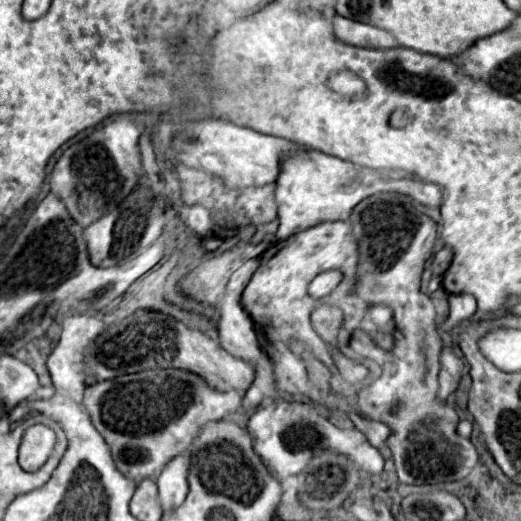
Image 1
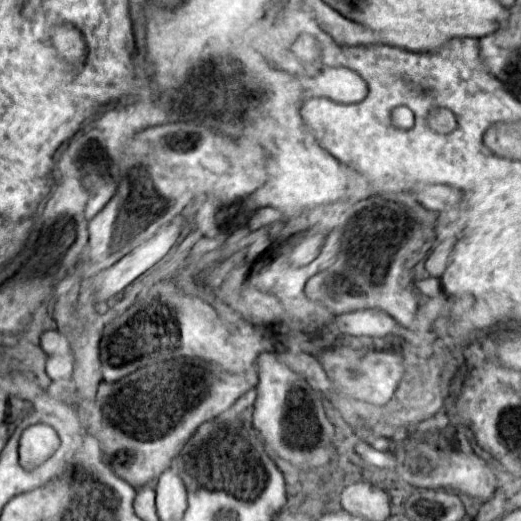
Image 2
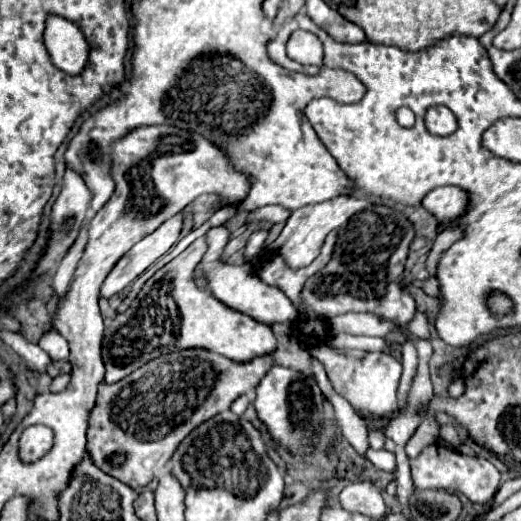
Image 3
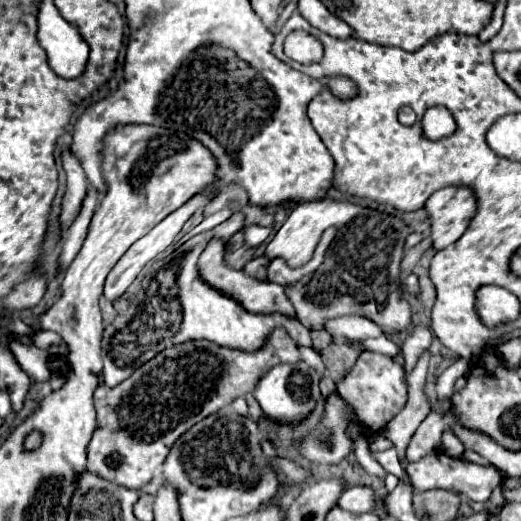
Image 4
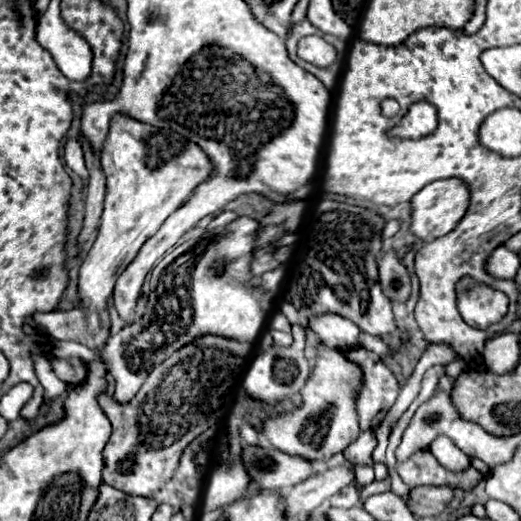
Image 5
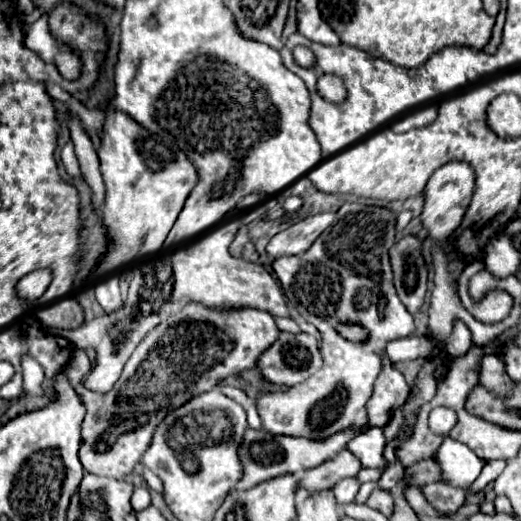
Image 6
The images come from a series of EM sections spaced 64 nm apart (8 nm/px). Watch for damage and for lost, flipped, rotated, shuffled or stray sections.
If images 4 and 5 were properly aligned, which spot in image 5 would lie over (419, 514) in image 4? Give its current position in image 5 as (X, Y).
(409, 510)

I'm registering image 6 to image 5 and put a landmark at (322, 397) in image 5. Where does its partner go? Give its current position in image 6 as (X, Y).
(329, 391)

